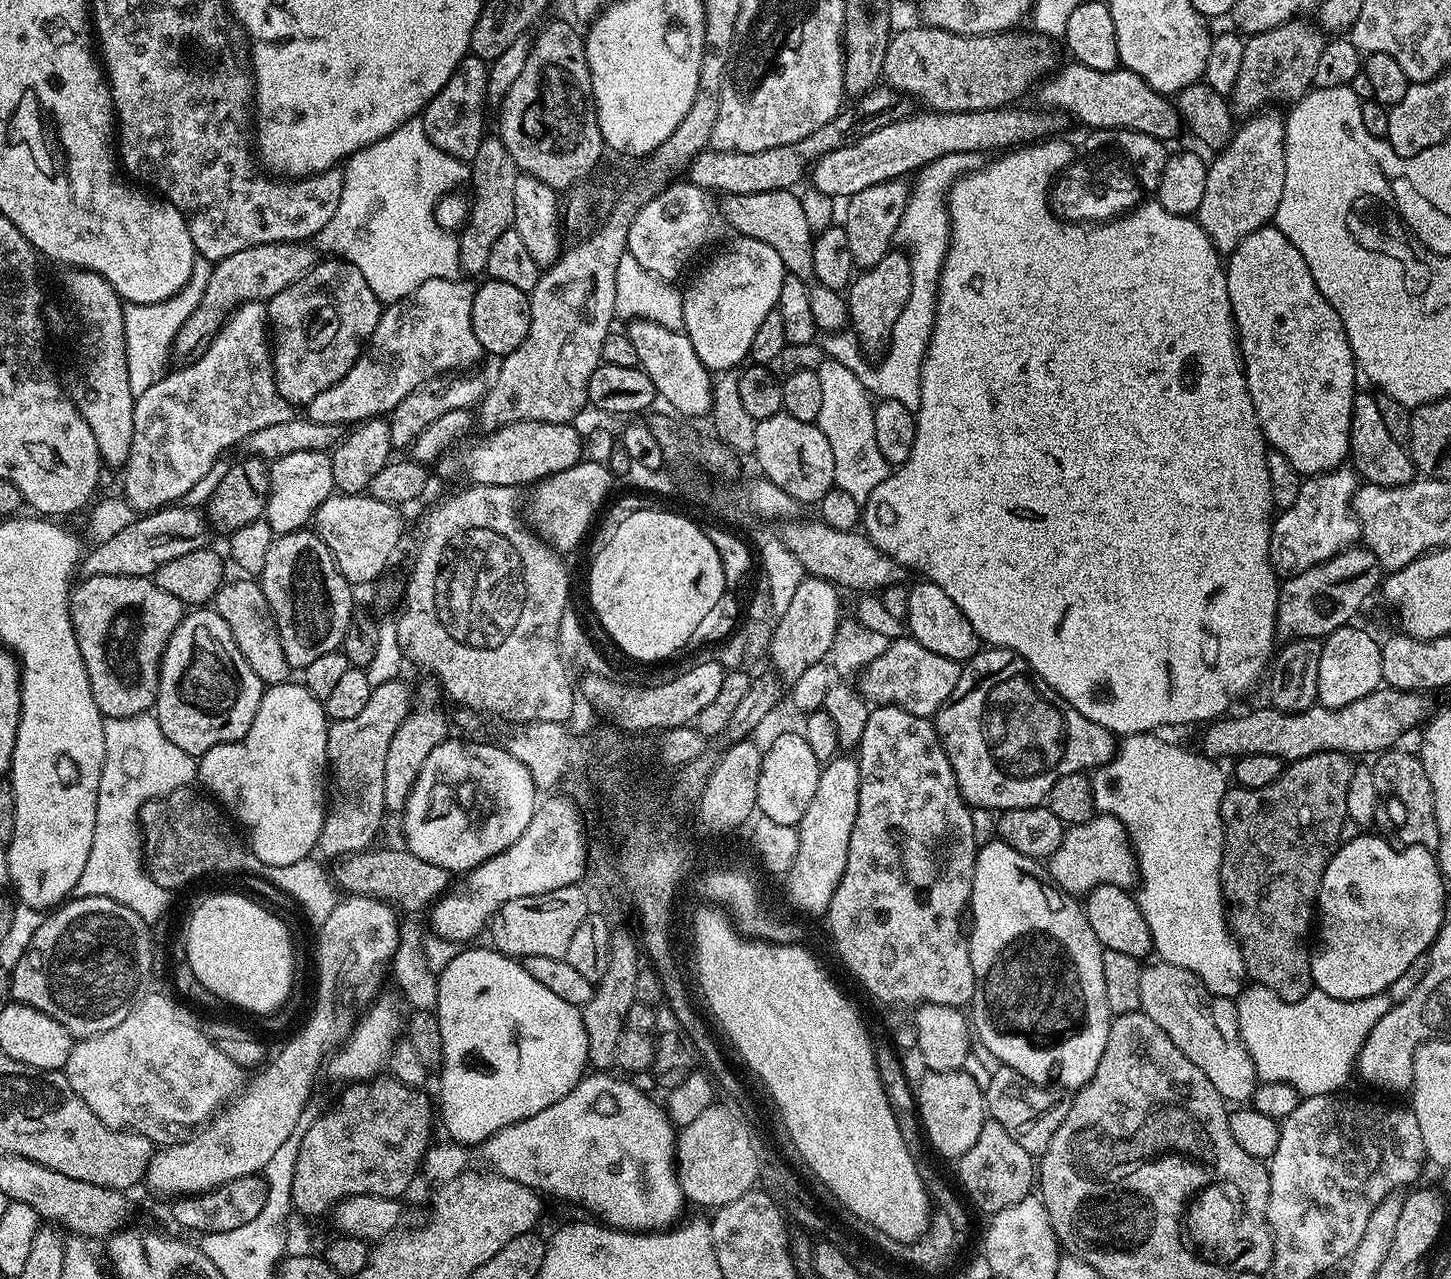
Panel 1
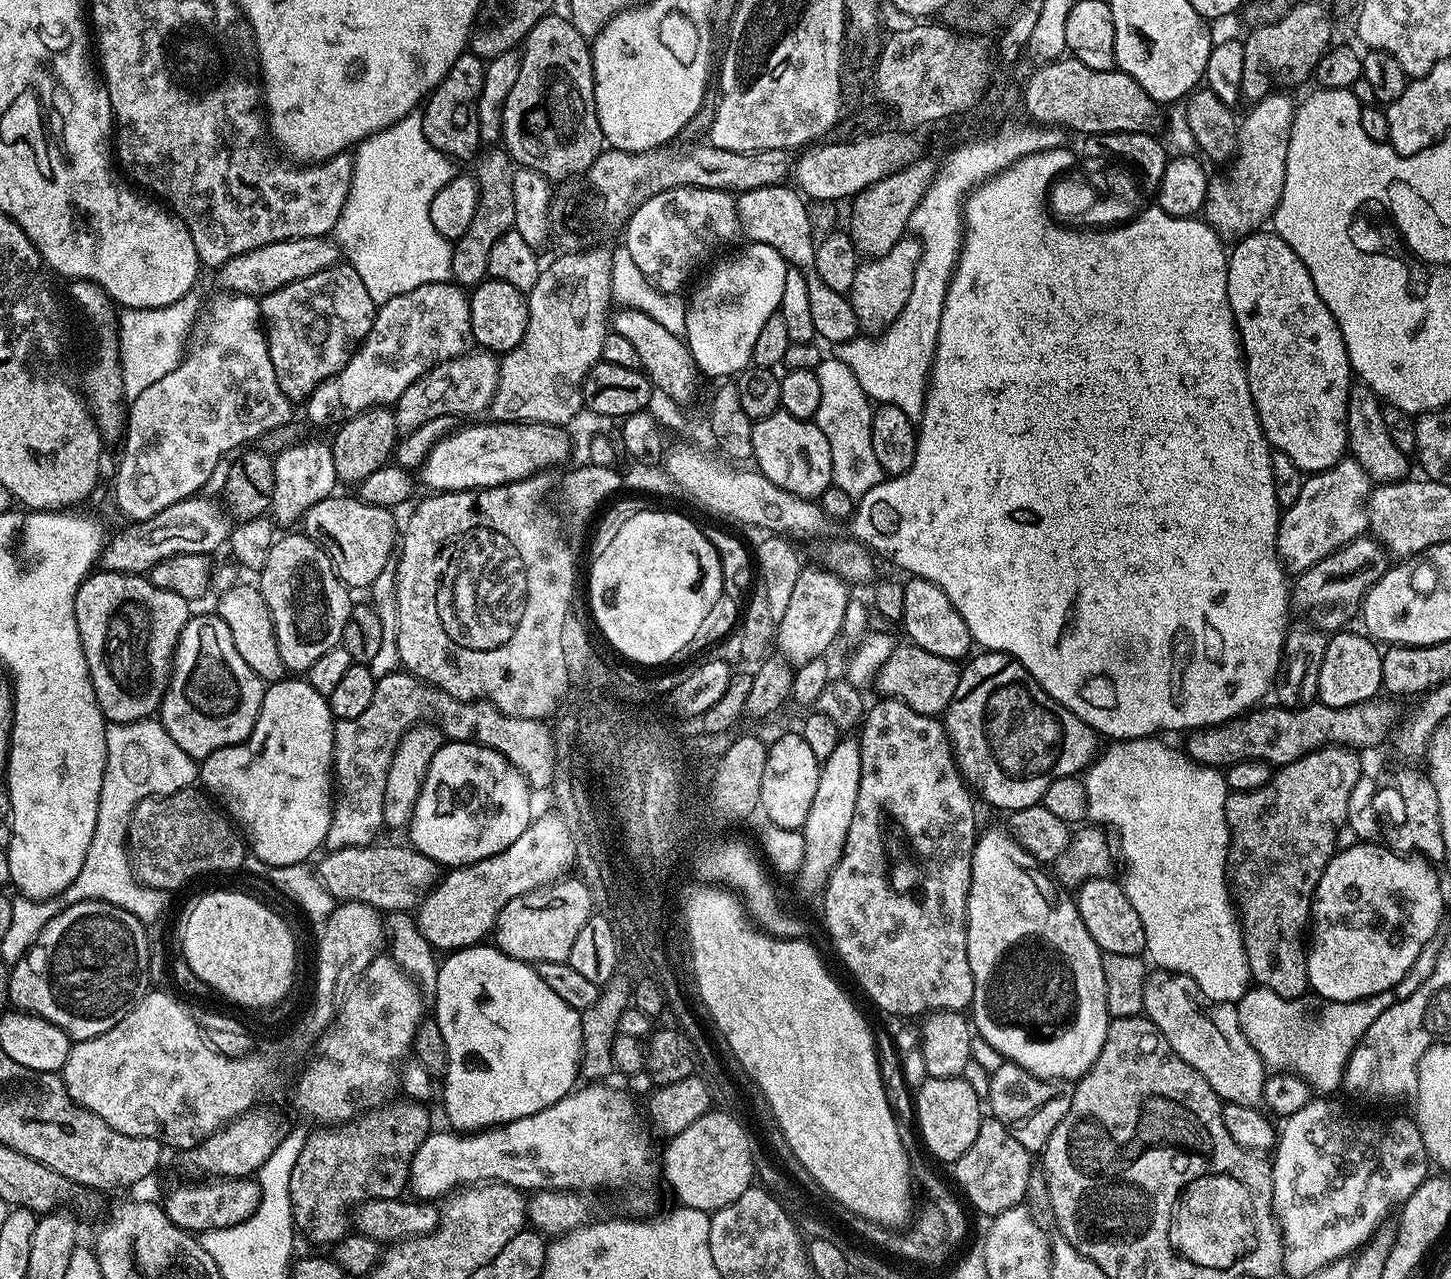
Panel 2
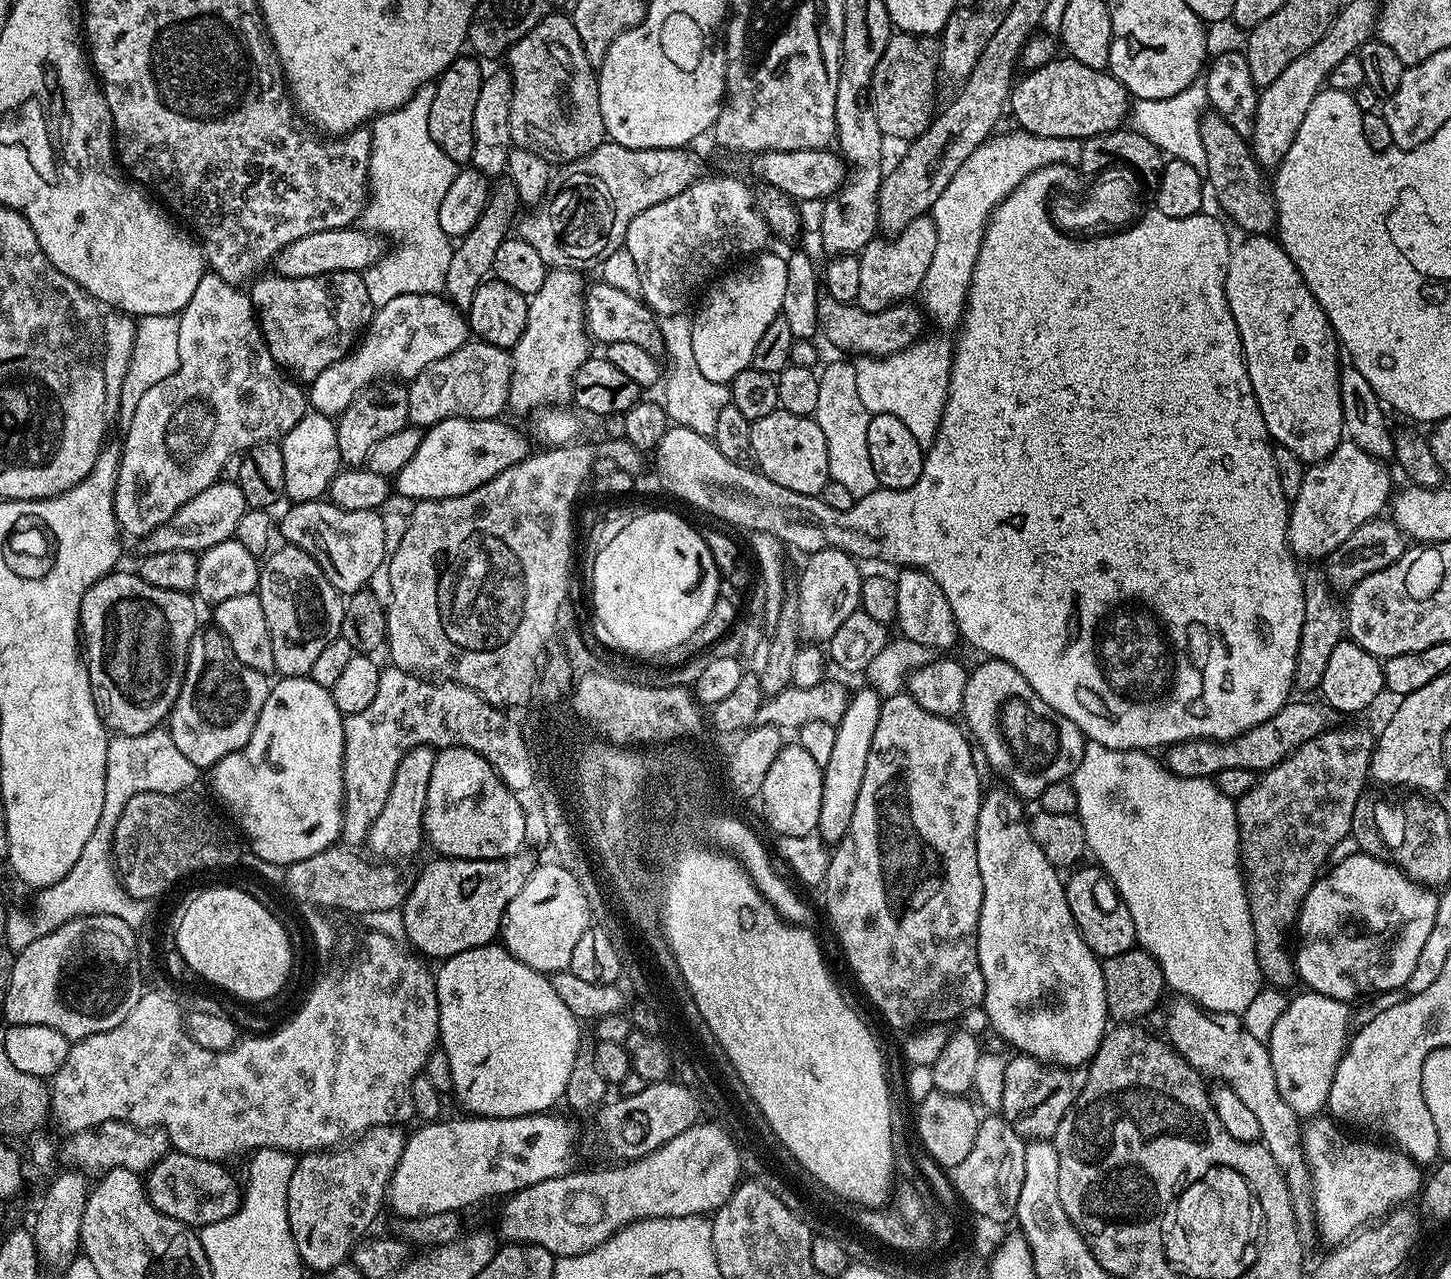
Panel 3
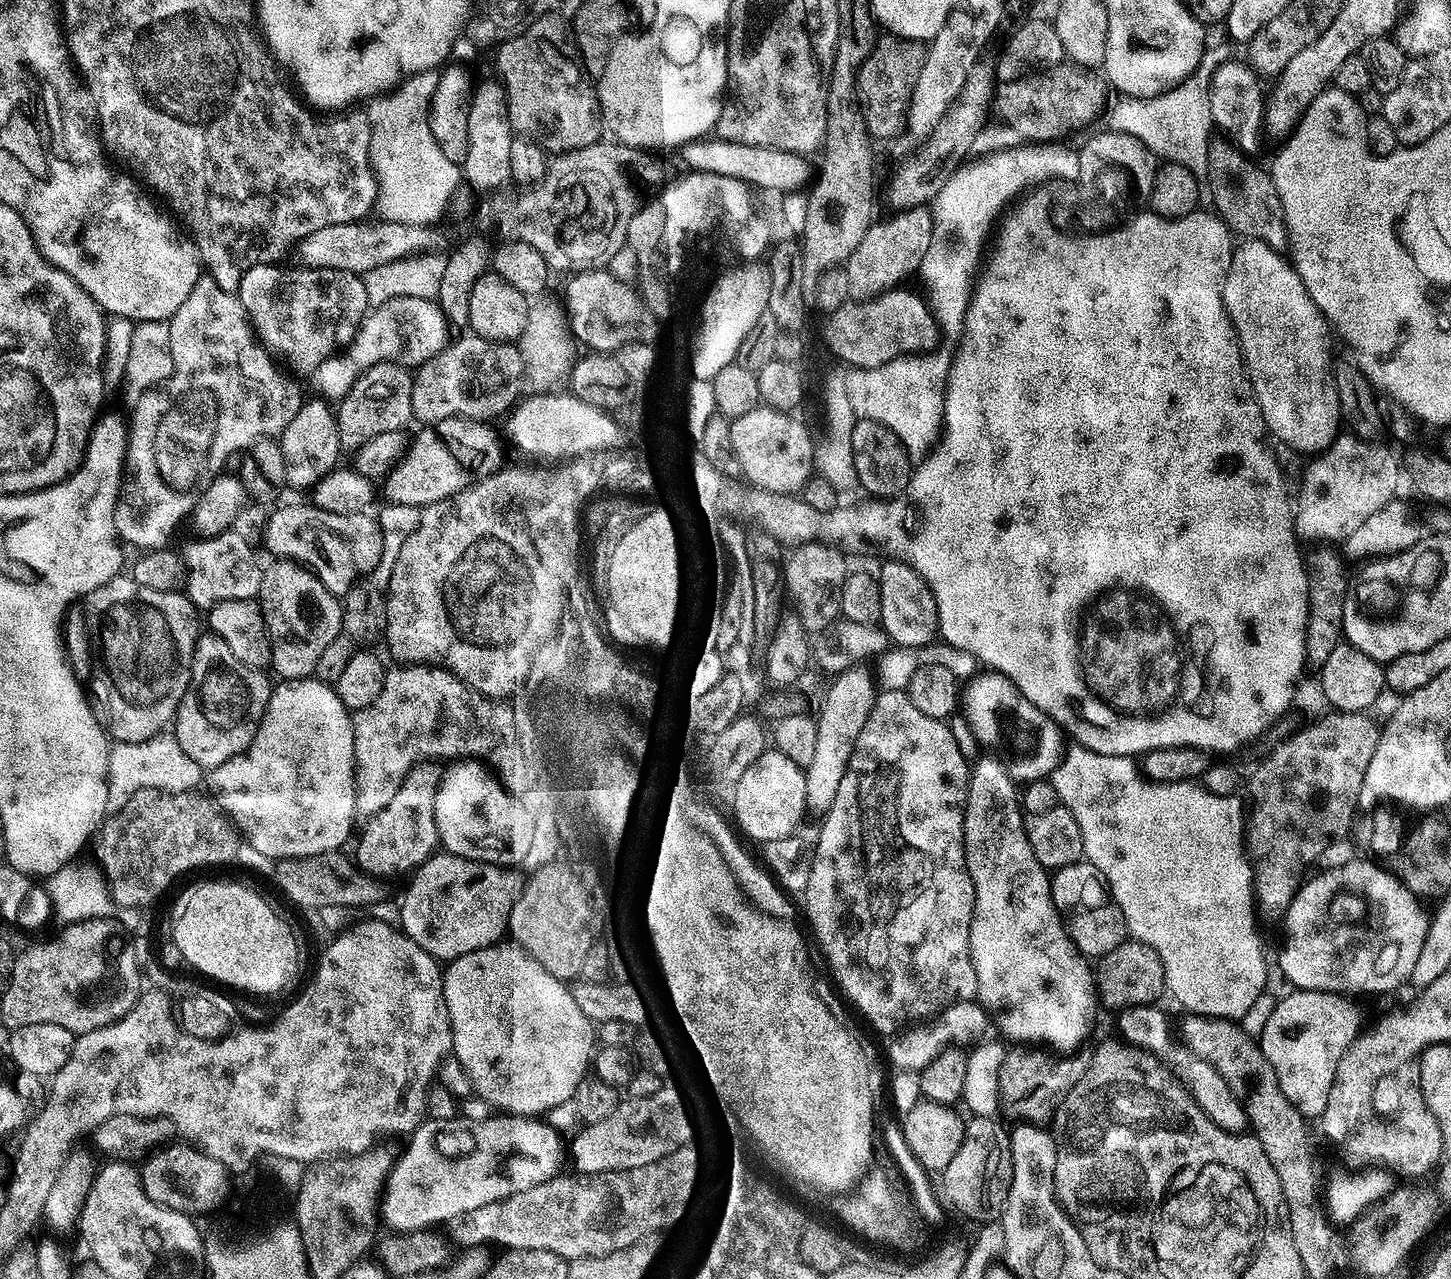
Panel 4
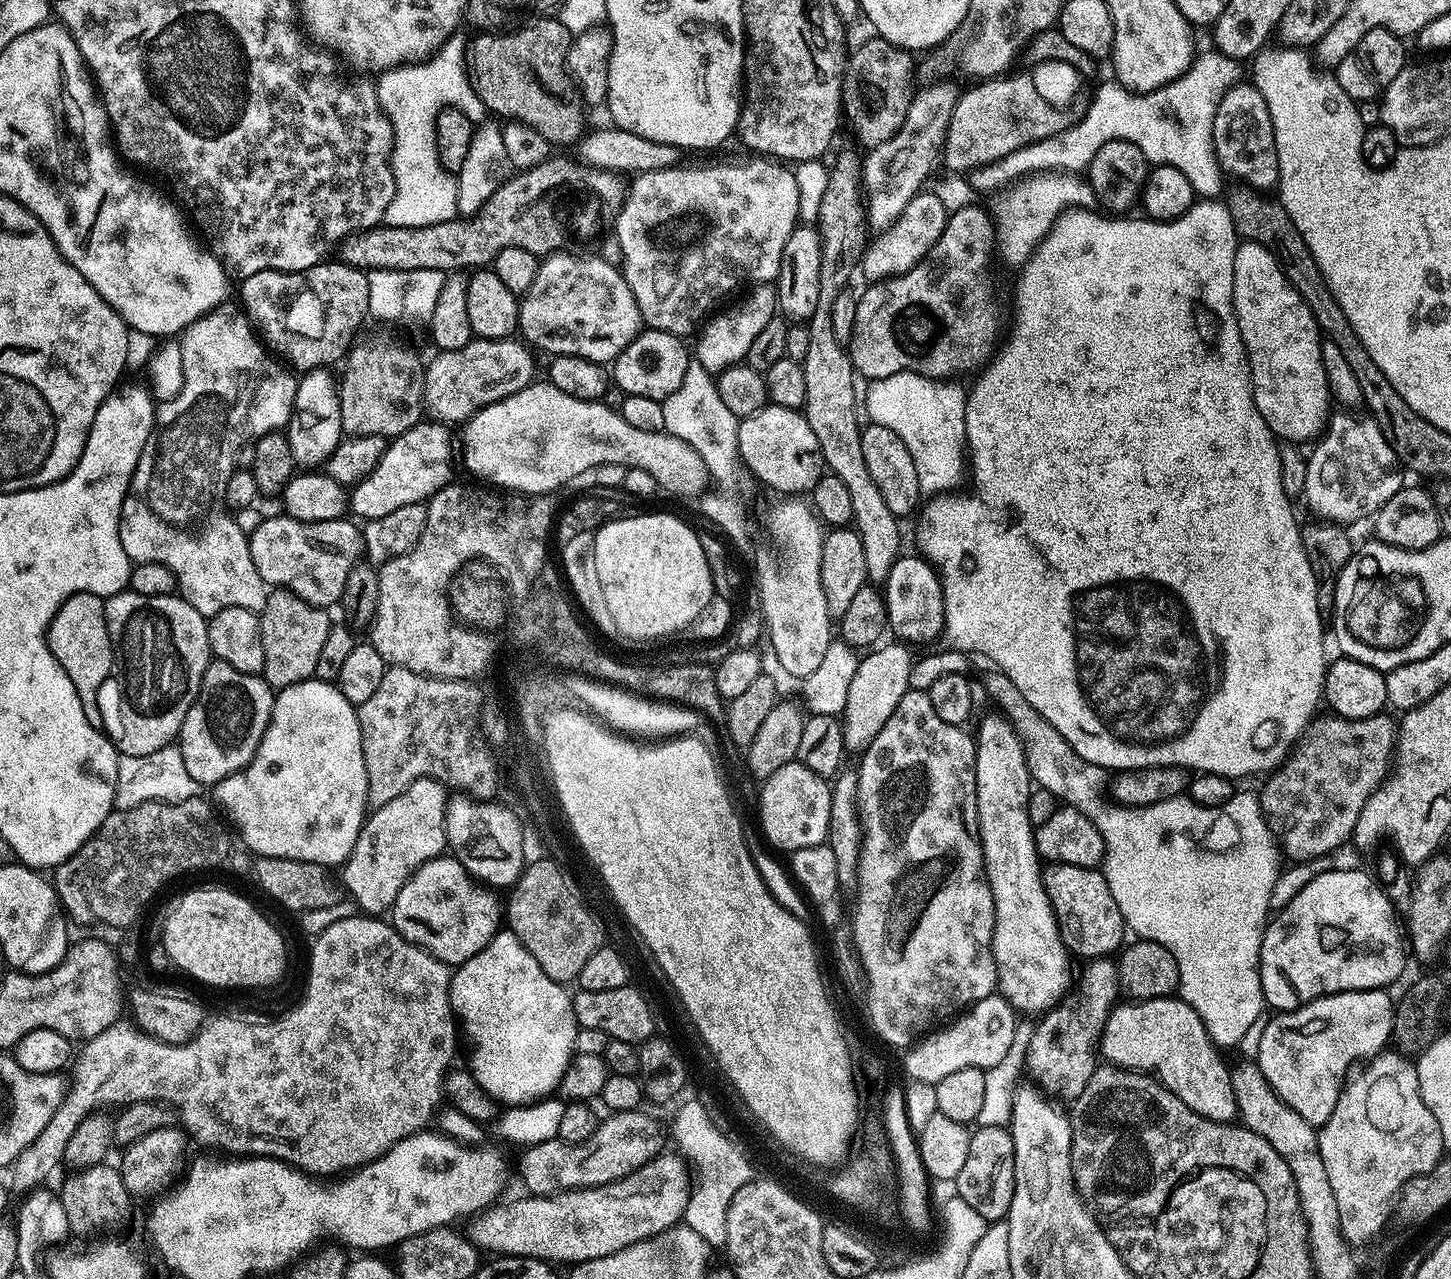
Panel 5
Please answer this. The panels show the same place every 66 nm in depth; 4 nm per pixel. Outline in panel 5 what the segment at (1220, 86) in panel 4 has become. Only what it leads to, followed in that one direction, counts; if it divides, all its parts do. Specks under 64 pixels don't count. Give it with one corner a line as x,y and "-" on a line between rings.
1244,83
1233,84
1218,102
1218,110
1214,114
1214,126
1212,127
1212,151
1215,152
1216,161
1220,163
1221,169
1229,177
1231,177
1230,175
1237,176
1237,181
1243,182
1251,188
1259,190
1275,189
1280,183
1280,171
1278,170
1274,126
1270,118
1268,103
1266,98
1262,98
1262,94
1257,90
1255,83

